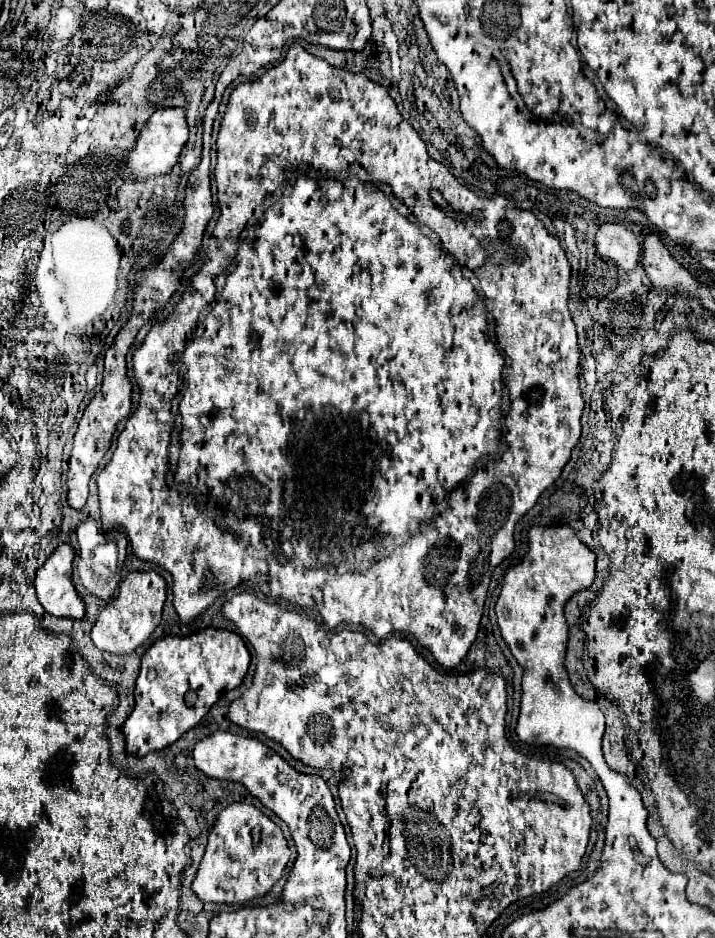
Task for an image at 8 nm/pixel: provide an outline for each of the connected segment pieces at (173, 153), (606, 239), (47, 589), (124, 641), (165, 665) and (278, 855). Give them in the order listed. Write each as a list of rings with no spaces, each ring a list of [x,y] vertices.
[[[180,107],[158,109],[144,123],[134,147],[124,157],[124,165],[134,179],[152,179],[152,177],[166,175],[178,163],[180,151],[186,145],[186,141],[188,141],[188,125],[186,125],[186,117],[184,117],[184,109],[180,109]]]
[[[608,223],[598,229],[596,249],[622,269],[634,269],[640,261],[640,241],[618,223]]]
[[[60,545],[52,557],[36,571],[34,587],[40,605],[54,617],[84,619],[84,601],[72,583],[72,545]]]
[[[132,571],[120,585],[120,595],[108,603],[92,629],[92,641],[100,651],[112,655],[130,655],[140,647],[160,625],[162,621],[162,607],[166,601],[166,583],[154,571],[140,573]]]
[[[210,627],[188,637],[158,639],[142,657],[140,675],[136,679],[136,689],[134,689],[136,707],[122,727],[122,733],[126,737],[126,751],[136,757],[144,757],[146,753],[166,749],[168,745],[178,741],[186,731],[190,731],[202,721],[202,717],[210,711],[210,707],[218,701],[218,697],[224,691],[236,689],[242,683],[242,679],[248,673],[248,665],[250,665],[250,651],[244,639],[226,629]]]
[[[232,803],[216,817],[192,889],[204,903],[244,903],[266,895],[280,879],[288,859],[290,849],[282,829],[254,805]]]

